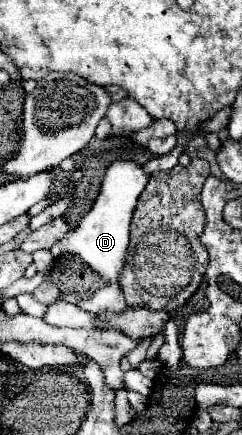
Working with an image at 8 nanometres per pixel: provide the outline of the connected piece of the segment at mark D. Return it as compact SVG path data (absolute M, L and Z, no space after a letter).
M113 162L101 182L99 196L95 198L95 204L91 210L77 222L75 228L71 228L63 238L59 238L49 252L53 258L63 254L77 254L81 256L95 272L99 272L109 282L119 282L119 276L125 266L125 254L129 246L129 222L137 204L137 198L145 190L147 174L137 162Z

